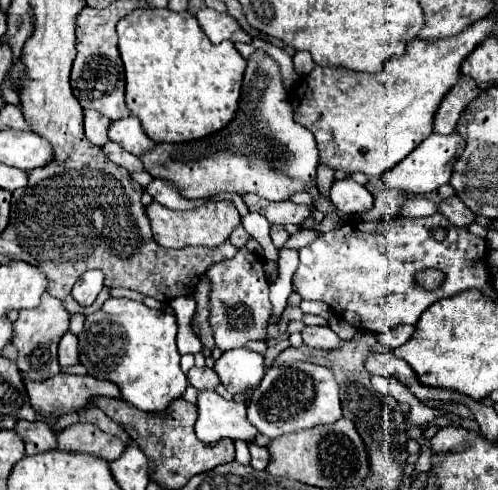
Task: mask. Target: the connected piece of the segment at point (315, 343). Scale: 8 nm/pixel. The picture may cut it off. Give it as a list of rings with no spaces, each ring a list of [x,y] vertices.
[[[304,326],[302,328],[302,338],[308,346],[324,348],[324,350],[334,350],[342,342],[328,326]]]

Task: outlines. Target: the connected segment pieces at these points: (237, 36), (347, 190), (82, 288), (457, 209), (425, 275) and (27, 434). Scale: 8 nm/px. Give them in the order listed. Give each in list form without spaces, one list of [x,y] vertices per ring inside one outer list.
[[[204,8],[196,14],[198,24],[202,26],[204,34],[214,42],[220,44],[222,40],[230,40],[230,42],[248,42],[250,44],[250,36],[238,26],[238,22],[228,16],[228,14],[220,14],[212,8]]]
[[[346,176],[346,178],[332,182],[330,202],[344,214],[362,214],[372,208],[374,198],[366,186],[354,182],[350,176]]]
[[[88,270],[86,274],[80,276],[80,280],[72,288],[72,298],[80,306],[90,306],[100,290],[104,288],[104,274],[100,270]]]
[[[456,196],[440,200],[438,202],[438,212],[444,214],[454,226],[470,226],[474,222],[472,210],[468,210],[464,206],[464,202],[460,202],[460,198],[456,198]]]
[[[424,270],[424,272],[420,272],[420,274],[416,276],[416,280],[418,280],[420,286],[424,286],[426,290],[434,290],[434,288],[438,288],[438,286],[442,284],[444,274],[438,272],[438,270]]]
[[[20,420],[20,422],[16,422],[14,430],[16,430],[16,434],[20,434],[28,456],[48,452],[52,448],[56,450],[56,434],[52,432],[52,428],[46,422]]]

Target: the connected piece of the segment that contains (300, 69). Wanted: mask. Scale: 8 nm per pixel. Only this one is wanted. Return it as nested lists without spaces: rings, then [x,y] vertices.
[[[296,52],[294,54],[294,70],[300,76],[308,76],[314,70],[314,60],[310,58],[308,52]]]

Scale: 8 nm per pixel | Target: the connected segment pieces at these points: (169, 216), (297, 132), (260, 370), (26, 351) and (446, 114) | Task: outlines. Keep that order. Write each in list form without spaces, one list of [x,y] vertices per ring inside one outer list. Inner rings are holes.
[[[220,200],[220,202],[206,202],[192,210],[170,210],[166,206],[160,206],[158,202],[152,202],[146,208],[146,216],[150,220],[154,240],[164,248],[186,248],[186,246],[220,246],[224,240],[228,240],[230,232],[238,226],[240,214],[234,208],[232,202]]]
[[[256,50],[244,74],[238,114],[224,130],[194,142],[156,144],[154,150],[144,152],[140,160],[152,178],[172,182],[188,200],[210,198],[220,192],[236,192],[240,196],[252,192],[266,200],[280,202],[288,200],[294,192],[306,190],[306,184],[316,180],[318,150],[312,132],[294,122],[276,60]],[[270,164],[274,164],[280,174],[272,174]]]
[[[234,348],[222,352],[214,362],[222,386],[232,394],[242,394],[246,388],[256,388],[264,376],[264,358],[248,348]]]
[[[44,294],[40,306],[36,306],[34,310],[20,310],[18,320],[12,324],[12,330],[14,330],[12,346],[18,350],[16,364],[22,370],[22,374],[32,378],[34,382],[42,382],[60,372],[56,348],[62,334],[68,330],[68,320],[70,320],[70,314],[64,310],[62,302],[58,298],[52,298],[50,294]]]
[[[462,74],[460,82],[456,82],[456,86],[444,96],[444,102],[440,102],[440,106],[436,110],[434,132],[452,134],[456,130],[456,124],[458,124],[464,108],[478,94],[480,94],[480,88],[476,86],[476,82],[472,82],[472,78],[468,78],[468,76]]]

